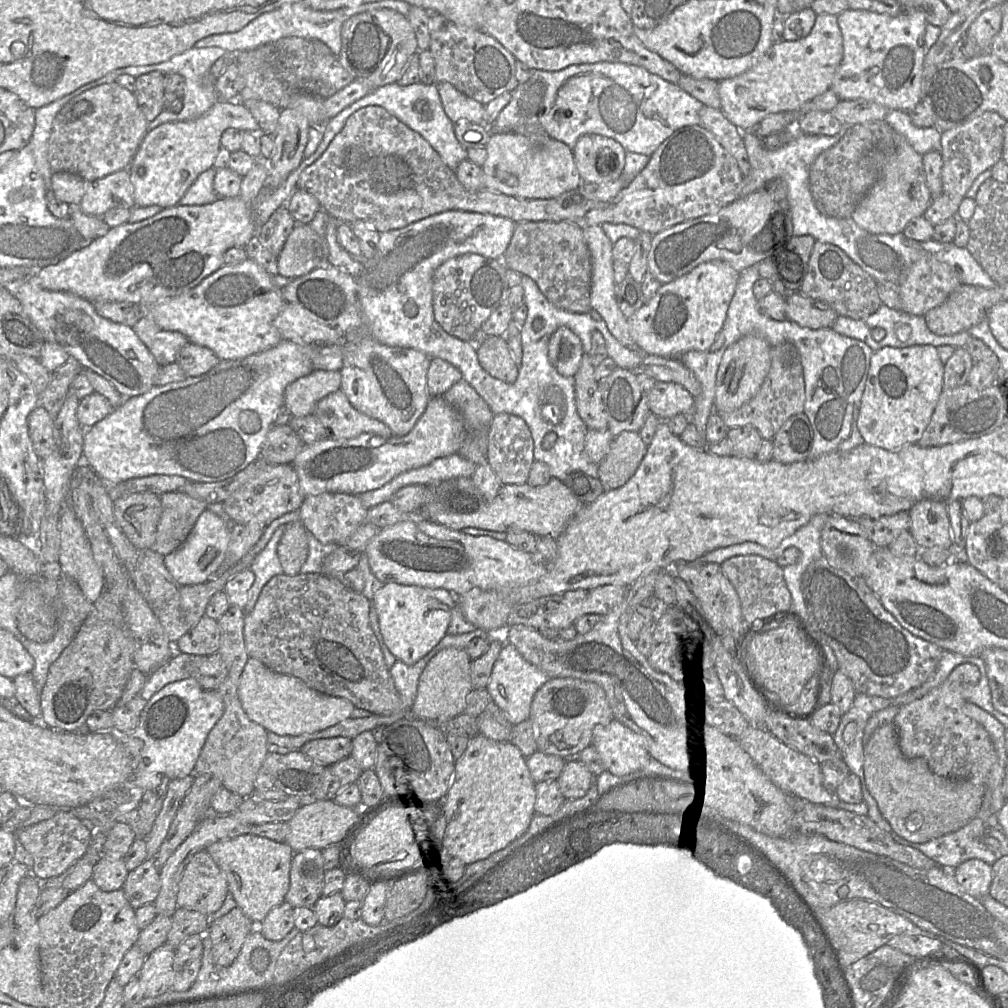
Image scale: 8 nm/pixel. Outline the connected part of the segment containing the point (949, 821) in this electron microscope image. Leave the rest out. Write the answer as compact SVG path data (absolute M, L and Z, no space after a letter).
M893 723L885 724L875 730L864 745L864 780L871 796L877 802L882 816L893 831L913 843L923 843L934 838L957 831L970 822L978 813L986 785L970 780L951 780L934 774L923 758L906 758L899 747L899 736Z

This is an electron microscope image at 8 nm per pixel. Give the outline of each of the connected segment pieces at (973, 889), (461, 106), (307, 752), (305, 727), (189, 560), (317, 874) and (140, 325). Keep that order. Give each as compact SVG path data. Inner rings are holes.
M969 859L953 869L953 874L965 893L980 900L988 895L993 879L990 864L981 859Z
M448 82L436 85L444 111L454 124L458 121L483 124L484 105L464 95Z
M346 737L316 739L305 743L299 750L314 763L327 767L350 756L352 739Z
M249 657L242 672L238 695L250 720L267 732L281 736L299 736L324 730L350 718L355 707L345 698L322 694L309 688L299 678L277 673L252 657Z
M206 508L198 517L186 540L176 550L164 556L166 568L180 586L204 583L210 580L213 574L218 573L221 565L226 559L230 538L230 526L231 524L228 523L228 521L223 520Z
M312 848L294 852L285 901L293 908L313 908L322 896L325 871L320 849Z
M145 314L132 328L160 366L176 363L180 350L189 342L178 331L161 329Z

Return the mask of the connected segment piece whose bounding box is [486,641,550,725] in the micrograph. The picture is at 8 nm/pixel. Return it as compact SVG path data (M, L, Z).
M505 641L486 689L492 700L504 712L507 720L516 725L529 718L534 695L549 678L539 667L527 661L512 643Z

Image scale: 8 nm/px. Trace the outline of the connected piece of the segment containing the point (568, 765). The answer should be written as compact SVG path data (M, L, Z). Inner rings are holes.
M578 758L566 759L565 766L557 778L565 799L575 799L586 794L595 775Z

